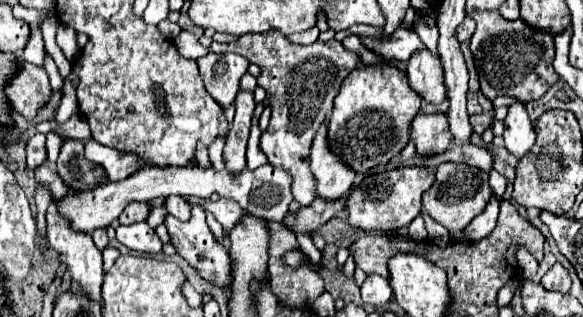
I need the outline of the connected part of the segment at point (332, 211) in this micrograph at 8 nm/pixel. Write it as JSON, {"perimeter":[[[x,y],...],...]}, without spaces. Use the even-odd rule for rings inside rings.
{"perimeter":[[[268,31],[268,35],[242,35],[232,43],[212,41],[210,51],[214,53],[232,51],[260,67],[262,73],[258,77],[258,85],[266,89],[270,109],[272,109],[270,125],[260,137],[260,149],[268,157],[270,165],[288,171],[288,175],[292,177],[291,190],[294,199],[300,205],[308,205],[308,207],[300,207],[300,211],[288,211],[288,219],[284,219],[284,225],[290,231],[304,233],[304,235],[320,229],[328,219],[332,219],[338,211],[344,209],[346,195],[344,199],[324,201],[324,203],[316,199],[316,180],[308,163],[308,155],[316,131],[332,113],[332,101],[340,91],[342,81],[348,77],[350,71],[356,69],[360,57],[344,49],[344,45],[338,43],[336,39],[330,41],[318,39],[312,45],[294,45],[292,41],[288,41],[288,37],[280,35],[280,31]]]}

